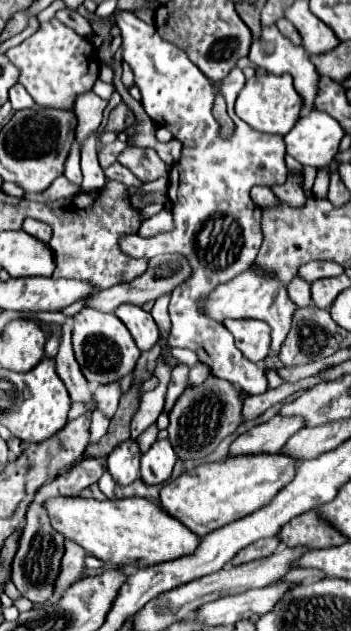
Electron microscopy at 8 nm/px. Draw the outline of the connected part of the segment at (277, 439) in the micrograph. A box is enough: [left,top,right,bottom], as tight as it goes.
[229,416,303,456]

